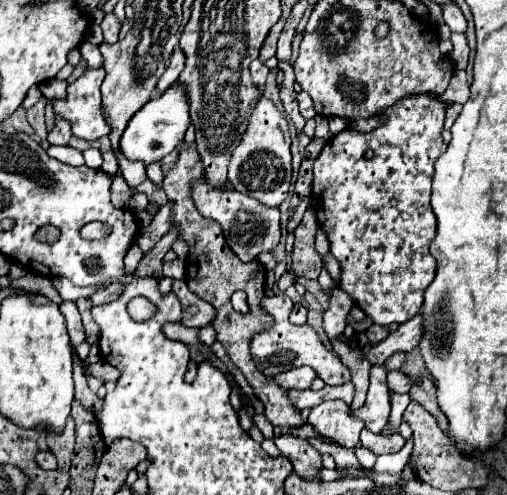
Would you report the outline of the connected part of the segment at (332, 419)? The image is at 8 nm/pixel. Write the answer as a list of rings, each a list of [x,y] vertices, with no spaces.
[[[342,400],[324,402],[324,404],[318,404],[316,408],[312,408],[308,422],[312,422],[312,426],[316,426],[320,432],[324,432],[324,436],[332,438],[336,444],[354,448],[358,444],[358,436],[360,436],[360,430],[364,428],[364,424],[360,420],[352,418],[348,414],[348,410],[350,410],[350,406],[344,404]]]

